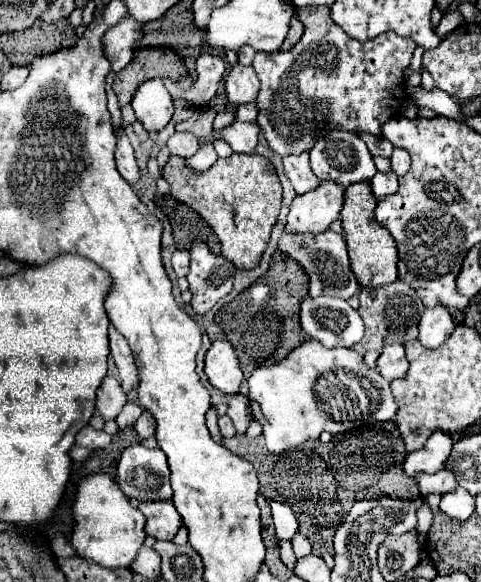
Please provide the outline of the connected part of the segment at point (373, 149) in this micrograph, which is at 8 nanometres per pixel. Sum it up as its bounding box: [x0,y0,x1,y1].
[359,134,393,158]

